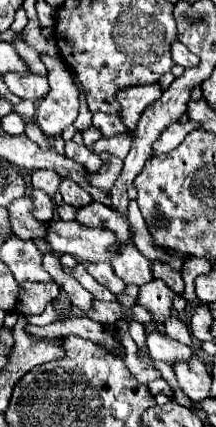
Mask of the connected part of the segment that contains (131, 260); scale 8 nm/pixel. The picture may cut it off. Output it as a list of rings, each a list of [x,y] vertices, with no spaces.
[[[130,241],[116,247],[116,255],[110,259],[110,265],[126,285],[144,285],[154,279],[150,273],[150,261]]]

